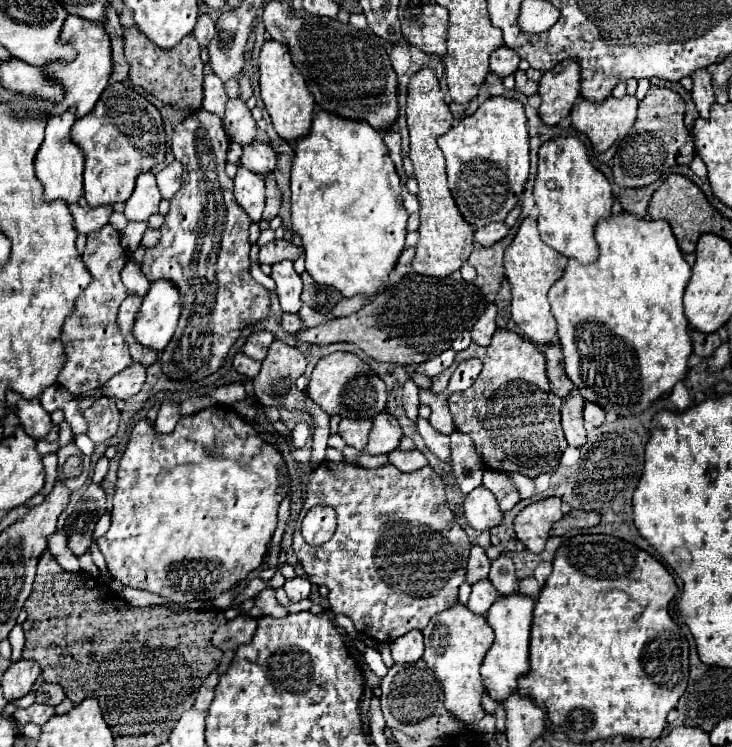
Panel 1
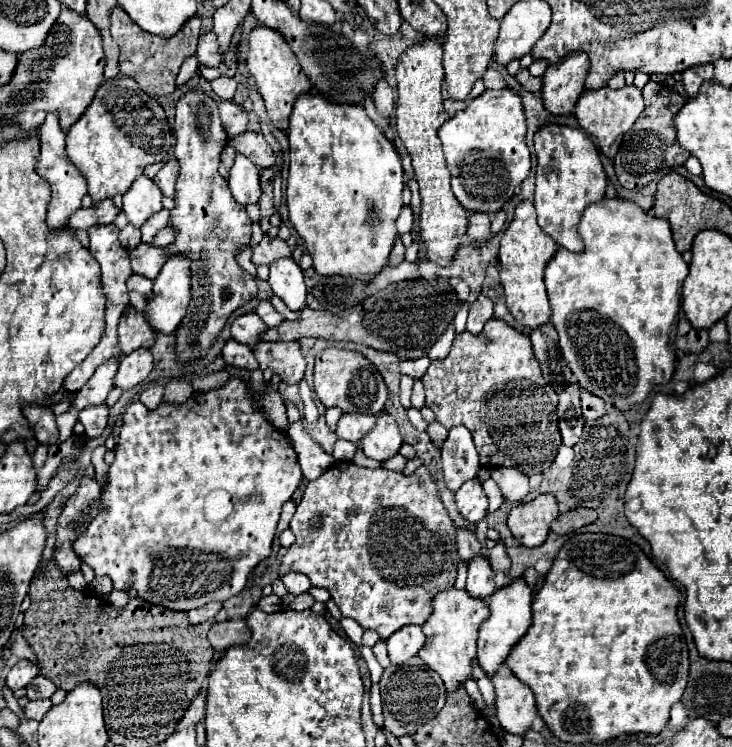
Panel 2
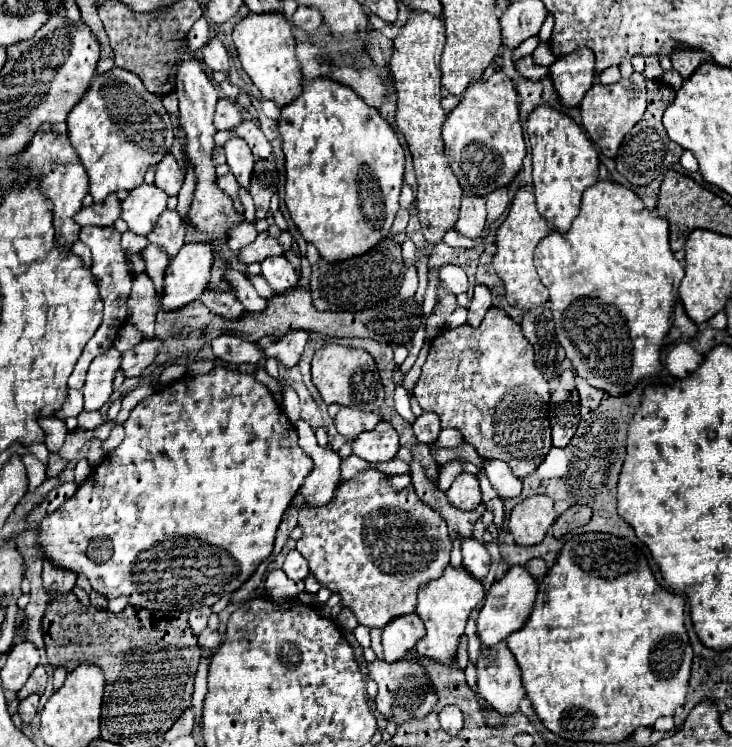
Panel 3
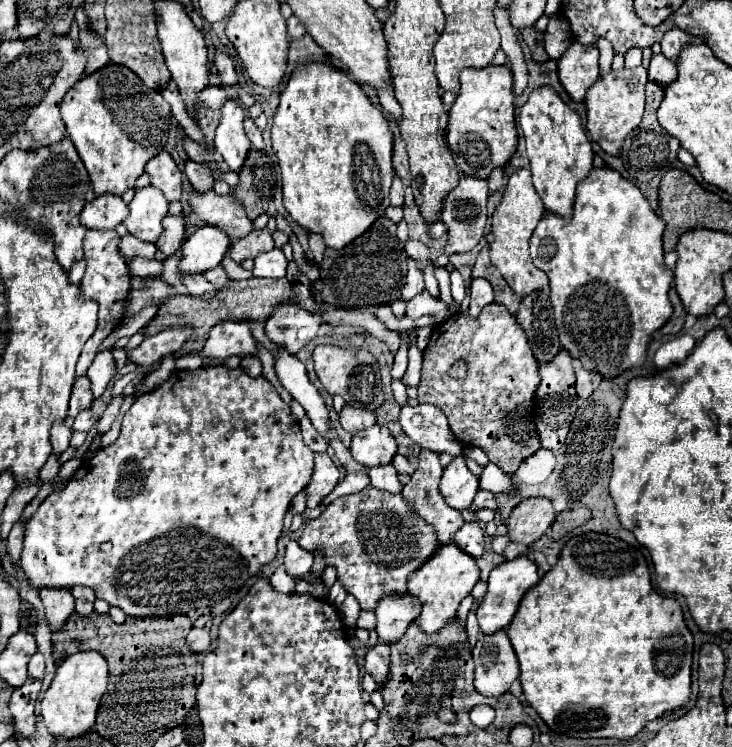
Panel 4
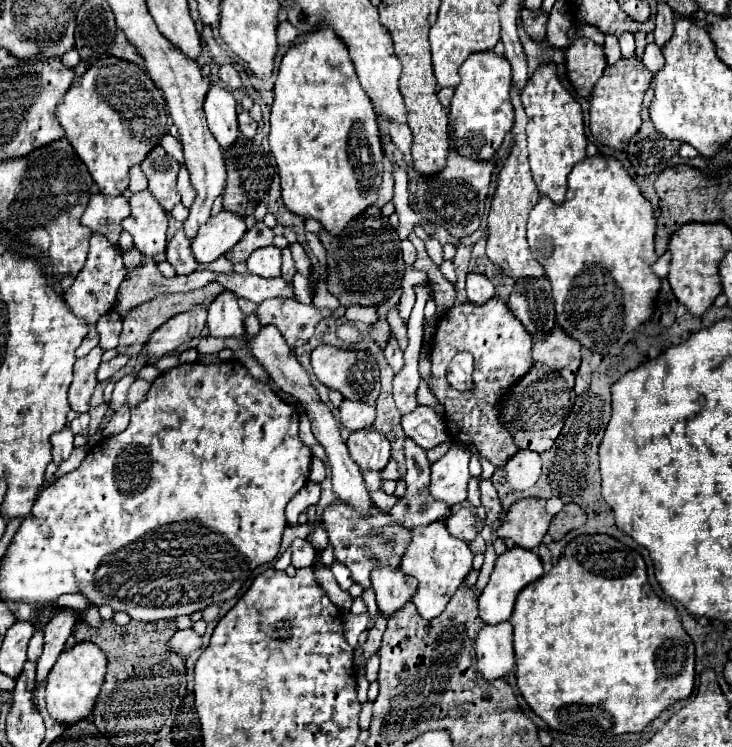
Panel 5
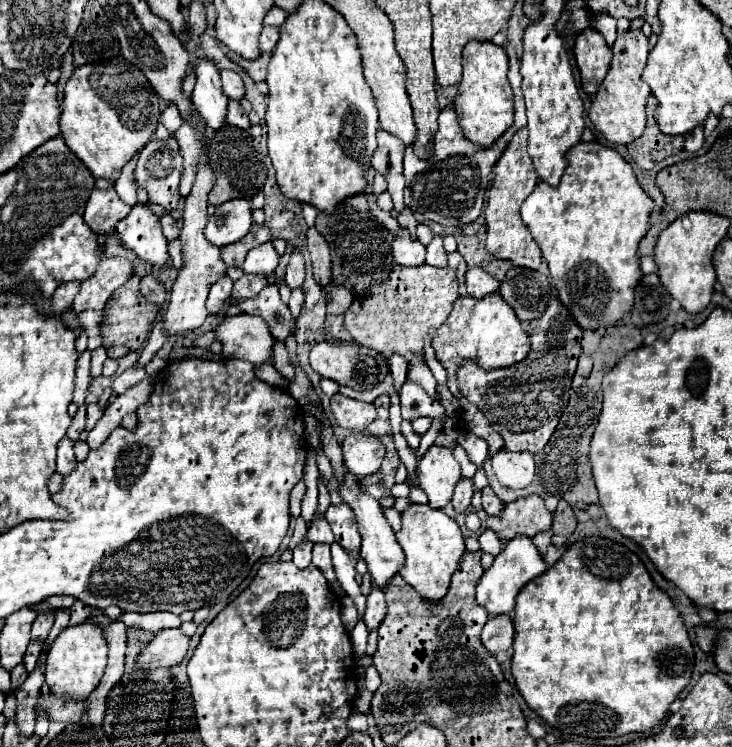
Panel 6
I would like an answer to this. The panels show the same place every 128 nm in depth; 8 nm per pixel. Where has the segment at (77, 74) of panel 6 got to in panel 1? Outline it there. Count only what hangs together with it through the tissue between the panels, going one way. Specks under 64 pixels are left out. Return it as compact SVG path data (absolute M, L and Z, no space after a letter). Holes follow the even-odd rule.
M118 82L108 86L96 108L72 126L72 142L84 152L84 198L90 206L126 202L134 190L136 176L148 172L166 156L164 124L156 106L136 94L126 84Z

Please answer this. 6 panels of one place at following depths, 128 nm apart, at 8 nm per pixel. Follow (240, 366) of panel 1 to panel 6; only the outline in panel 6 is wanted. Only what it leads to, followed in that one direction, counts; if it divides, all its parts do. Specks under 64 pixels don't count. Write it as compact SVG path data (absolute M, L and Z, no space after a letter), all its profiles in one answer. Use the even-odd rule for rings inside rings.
M222 276L220 280L216 280L210 288L210 294L208 294L208 312L210 314L218 314L222 310L222 306L226 304L224 300L230 298L230 292L232 292L232 280L228 276Z

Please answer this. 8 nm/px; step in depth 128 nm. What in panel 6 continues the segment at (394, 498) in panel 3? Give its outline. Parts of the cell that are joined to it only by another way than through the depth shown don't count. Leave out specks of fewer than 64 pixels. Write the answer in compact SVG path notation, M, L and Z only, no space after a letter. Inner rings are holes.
M330 504L324 516L336 536L336 542L350 552L358 552L360 532L358 532L358 524L356 524L352 508L348 508L348 504Z

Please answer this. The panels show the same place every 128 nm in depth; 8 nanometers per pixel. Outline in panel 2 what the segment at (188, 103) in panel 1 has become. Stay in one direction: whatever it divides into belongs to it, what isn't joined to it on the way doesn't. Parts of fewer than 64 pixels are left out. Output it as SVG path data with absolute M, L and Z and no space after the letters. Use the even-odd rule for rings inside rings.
M120 6L112 8L110 34L116 40L116 44L120 46L120 76L132 76L140 84L140 88L152 98L172 94L182 62L188 56L196 54L200 26L202 26L202 18L196 14L196 16L192 16L192 20L188 20L184 24L184 28L180 32L176 32L176 36L170 36L170 38L152 36L152 34L144 32L136 22L132 22L132 18Z

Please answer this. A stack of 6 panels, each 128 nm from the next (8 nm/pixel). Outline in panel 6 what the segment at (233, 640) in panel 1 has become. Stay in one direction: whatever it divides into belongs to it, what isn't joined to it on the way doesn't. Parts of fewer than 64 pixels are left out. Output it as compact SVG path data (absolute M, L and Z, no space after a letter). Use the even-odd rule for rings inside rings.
M178 628L158 630L154 638L140 650L134 670L152 672L156 668L174 668L182 662L188 650L188 636L184 636Z

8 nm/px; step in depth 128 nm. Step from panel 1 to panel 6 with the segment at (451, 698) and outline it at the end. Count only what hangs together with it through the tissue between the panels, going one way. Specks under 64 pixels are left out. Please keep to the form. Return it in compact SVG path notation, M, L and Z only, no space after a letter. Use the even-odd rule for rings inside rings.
M410 504L402 512L402 530L396 534L398 544L404 550L406 562L402 568L402 578L414 586L424 598L430 602L438 602L450 584L450 576L458 568L460 556L464 554L464 536L454 518L450 518L444 510L432 508L428 504Z

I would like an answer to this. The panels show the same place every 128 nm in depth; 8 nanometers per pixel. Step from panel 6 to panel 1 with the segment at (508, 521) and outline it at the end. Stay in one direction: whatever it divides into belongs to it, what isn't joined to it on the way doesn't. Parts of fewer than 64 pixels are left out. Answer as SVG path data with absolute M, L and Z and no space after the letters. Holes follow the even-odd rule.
M544 498L530 506L526 506L514 518L514 532L516 538L532 552L542 552L546 540L550 536L550 528L558 522L564 514L560 510L560 498Z

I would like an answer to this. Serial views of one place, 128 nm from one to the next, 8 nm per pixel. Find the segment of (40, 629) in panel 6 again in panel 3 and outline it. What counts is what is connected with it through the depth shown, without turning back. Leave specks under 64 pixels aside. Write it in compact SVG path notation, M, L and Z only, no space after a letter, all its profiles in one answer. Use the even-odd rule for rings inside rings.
M38 664L38 668L30 674L30 678L28 678L28 682L24 684L24 688L18 692L18 698L22 700L22 698L26 698L26 696L30 696L30 694L42 694L44 692L44 688L46 688L46 680L48 680L48 676L46 676L46 668L42 666L42 664Z

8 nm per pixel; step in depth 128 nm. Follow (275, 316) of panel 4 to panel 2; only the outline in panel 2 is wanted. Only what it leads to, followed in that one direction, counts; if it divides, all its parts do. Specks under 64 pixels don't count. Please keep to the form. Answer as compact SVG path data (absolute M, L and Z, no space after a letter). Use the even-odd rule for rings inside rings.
M258 342L254 348L260 368L272 368L286 384L296 384L302 380L306 370L306 360L300 352L300 344L292 342Z

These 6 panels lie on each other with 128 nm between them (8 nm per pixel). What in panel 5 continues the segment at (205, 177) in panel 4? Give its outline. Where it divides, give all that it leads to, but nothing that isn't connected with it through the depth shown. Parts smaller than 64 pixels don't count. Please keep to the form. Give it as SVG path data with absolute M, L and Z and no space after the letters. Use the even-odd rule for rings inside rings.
M164 134L162 136L162 140L160 140L160 146L170 154L170 156L174 156L180 164L182 164L182 144L174 138L174 136L170 136L170 134Z

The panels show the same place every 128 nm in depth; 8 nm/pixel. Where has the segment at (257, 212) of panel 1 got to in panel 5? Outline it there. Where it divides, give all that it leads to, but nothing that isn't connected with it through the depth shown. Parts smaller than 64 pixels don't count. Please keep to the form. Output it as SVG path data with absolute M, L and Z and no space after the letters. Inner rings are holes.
M210 84L208 96L204 100L204 114L208 126L222 148L228 148L238 138L238 122L236 122L236 98L230 90L220 88L218 84Z

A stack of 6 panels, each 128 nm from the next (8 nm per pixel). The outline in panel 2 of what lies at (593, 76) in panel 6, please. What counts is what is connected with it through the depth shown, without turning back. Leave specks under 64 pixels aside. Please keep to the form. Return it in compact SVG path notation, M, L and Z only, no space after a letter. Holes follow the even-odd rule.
M576 52L576 54L568 54L564 60L550 64L548 70L542 76L542 100L548 112L552 114L570 114L580 98L580 94L584 92L584 80L588 76L588 54L586 52Z

